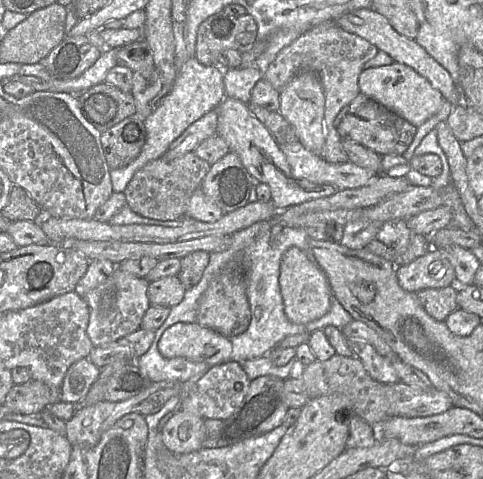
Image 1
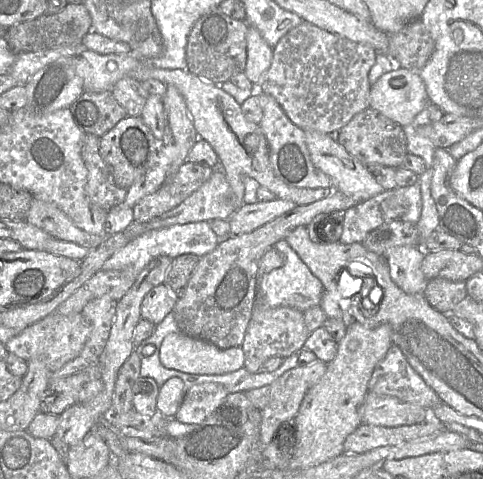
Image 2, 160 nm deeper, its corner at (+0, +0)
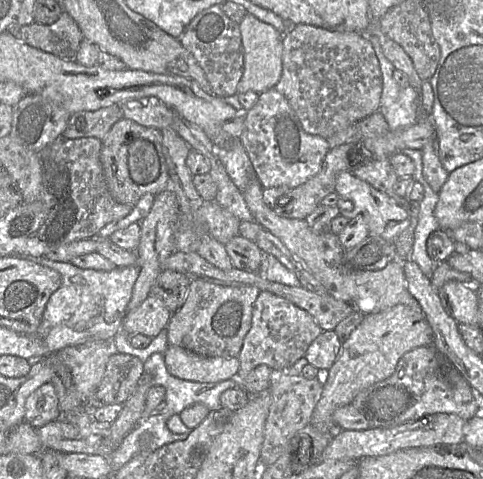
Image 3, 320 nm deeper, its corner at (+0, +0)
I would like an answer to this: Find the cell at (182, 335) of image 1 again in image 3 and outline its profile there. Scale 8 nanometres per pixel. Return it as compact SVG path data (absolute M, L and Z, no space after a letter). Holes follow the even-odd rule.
M173 345L165 350L164 361L171 375L201 383L235 378L239 370L238 357L205 357Z

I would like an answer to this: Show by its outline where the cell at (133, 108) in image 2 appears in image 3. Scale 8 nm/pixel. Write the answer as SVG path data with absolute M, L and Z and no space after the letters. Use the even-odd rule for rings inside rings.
M155 97L127 100L120 108L124 118L140 125L159 130L173 127L175 112Z

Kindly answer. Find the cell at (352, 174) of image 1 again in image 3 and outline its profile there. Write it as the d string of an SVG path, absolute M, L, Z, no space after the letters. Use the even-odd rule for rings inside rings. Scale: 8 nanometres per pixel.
M275 87L259 94L257 103L245 113L245 127L240 136L255 177L262 188L294 189L316 175L330 150L326 139L305 132L287 99Z

